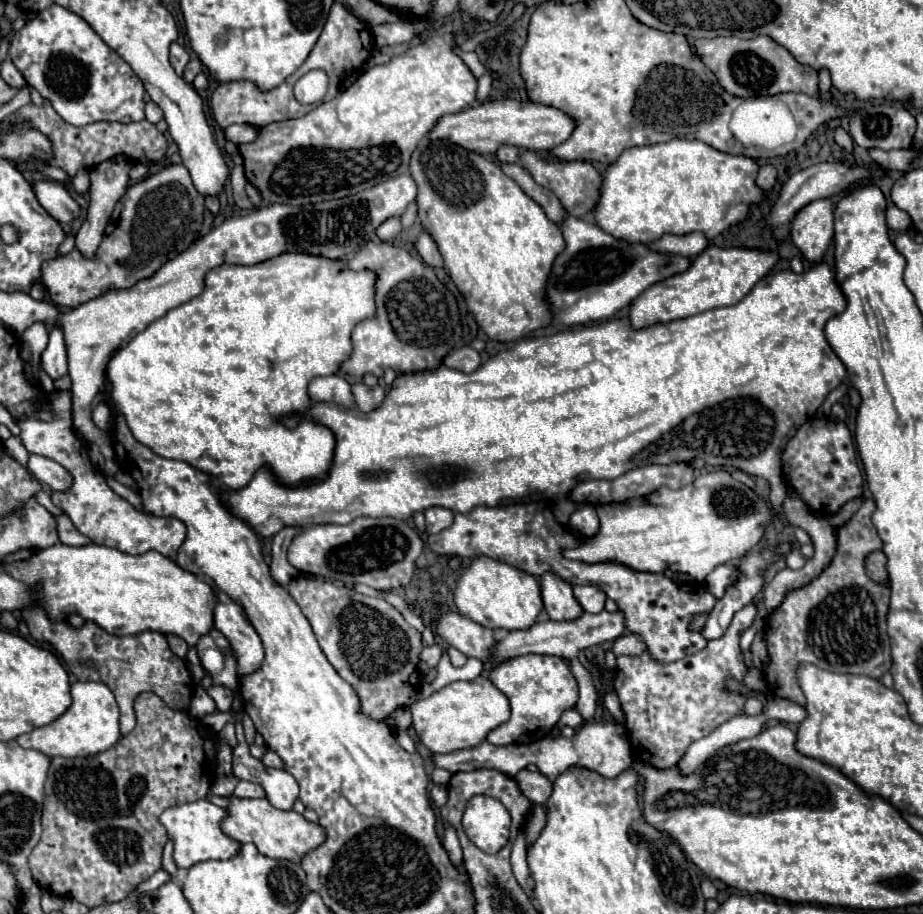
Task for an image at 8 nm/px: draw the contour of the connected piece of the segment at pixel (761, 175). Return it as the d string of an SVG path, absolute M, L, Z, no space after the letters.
M770 164L762 166L758 170L758 176L756 176L756 186L766 192L766 190L770 190L774 186L774 182L776 182L776 168L770 166Z

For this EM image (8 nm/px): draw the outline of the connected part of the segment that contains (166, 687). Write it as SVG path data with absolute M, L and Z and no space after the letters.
M42 608L22 610L22 618L28 624L30 636L38 644L50 644L54 654L58 654L64 666L78 680L104 682L116 696L120 708L120 734L126 736L134 728L132 702L140 692L154 692L172 710L186 712L190 708L190 698L194 682L186 662L170 652L166 636L162 632L140 632L134 636L112 636L104 632L94 622L86 622L80 630L72 628L68 622L52 622Z

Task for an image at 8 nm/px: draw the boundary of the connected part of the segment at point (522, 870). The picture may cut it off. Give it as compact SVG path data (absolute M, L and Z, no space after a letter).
M524 830L518 832L514 846L512 846L512 870L514 870L516 880L522 884L522 888L526 892L532 892L534 884L528 876L528 866L526 866L526 834L524 834Z

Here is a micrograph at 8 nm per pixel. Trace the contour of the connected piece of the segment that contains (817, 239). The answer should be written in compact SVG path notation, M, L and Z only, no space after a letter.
M816 200L804 206L792 222L792 242L808 262L820 262L834 234L830 200Z

